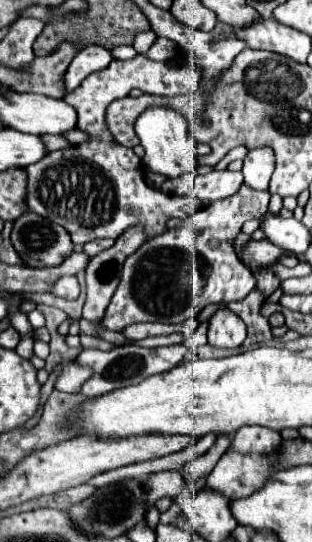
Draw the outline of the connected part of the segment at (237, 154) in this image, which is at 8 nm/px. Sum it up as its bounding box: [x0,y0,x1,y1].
[215,146,249,170]

